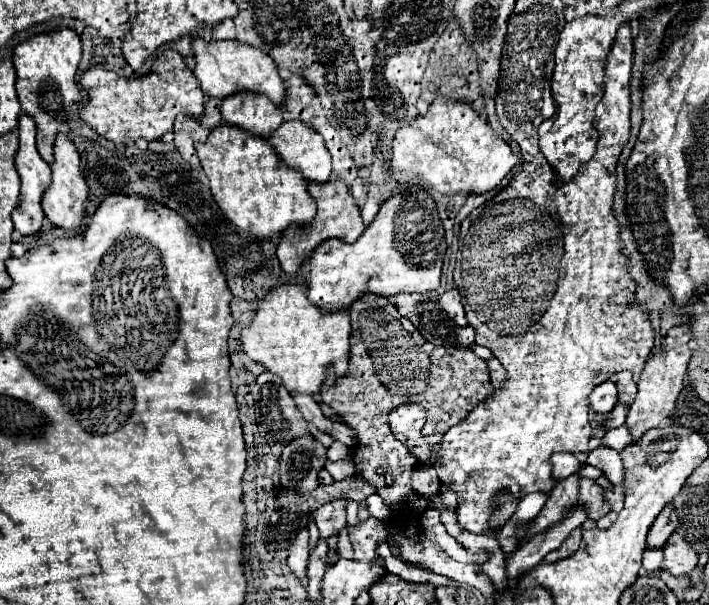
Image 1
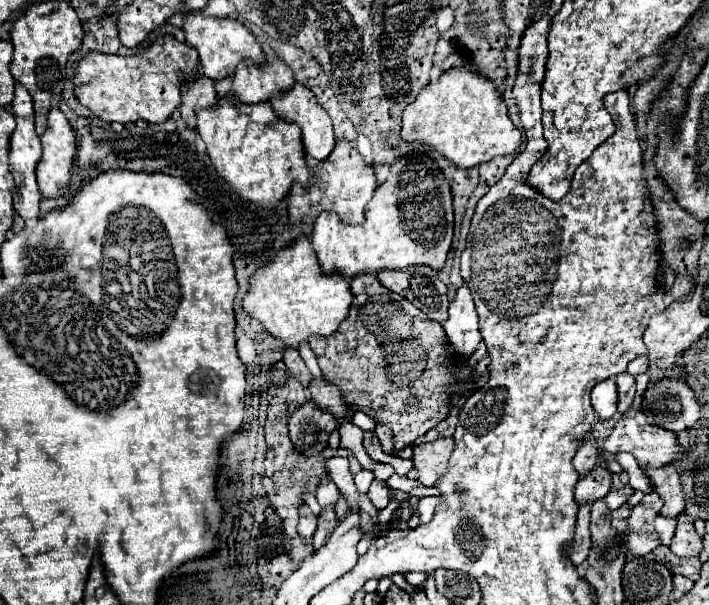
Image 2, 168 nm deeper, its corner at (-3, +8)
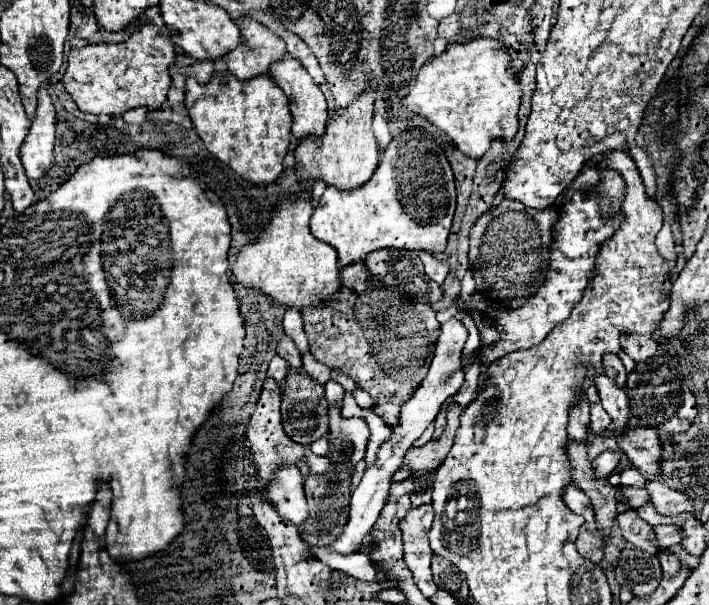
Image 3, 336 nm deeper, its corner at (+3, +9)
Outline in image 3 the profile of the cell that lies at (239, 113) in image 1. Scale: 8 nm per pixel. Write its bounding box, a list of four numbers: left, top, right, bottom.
[226,18,286,82]

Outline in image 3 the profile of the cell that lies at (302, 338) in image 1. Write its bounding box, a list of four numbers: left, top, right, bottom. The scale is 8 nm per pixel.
[232,200,340,310]

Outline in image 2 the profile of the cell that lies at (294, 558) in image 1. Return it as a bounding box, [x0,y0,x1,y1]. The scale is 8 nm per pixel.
[298,507,316,539]

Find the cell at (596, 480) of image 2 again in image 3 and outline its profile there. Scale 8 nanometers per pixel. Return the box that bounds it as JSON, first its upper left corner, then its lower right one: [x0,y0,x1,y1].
[592,450,620,480]

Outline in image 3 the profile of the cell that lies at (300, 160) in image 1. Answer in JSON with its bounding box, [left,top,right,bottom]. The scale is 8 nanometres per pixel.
[268,54,330,140]

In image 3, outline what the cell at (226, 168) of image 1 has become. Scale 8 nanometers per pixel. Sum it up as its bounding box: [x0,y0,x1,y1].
[184,72,292,184]

